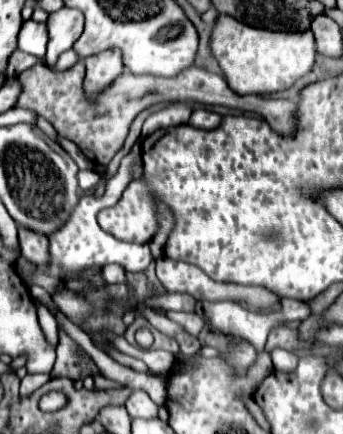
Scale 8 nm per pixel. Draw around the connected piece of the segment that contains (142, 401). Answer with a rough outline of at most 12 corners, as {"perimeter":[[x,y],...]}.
{"perimeter":[[132,392],[126,410],[132,418],[158,418],[146,392]]}

